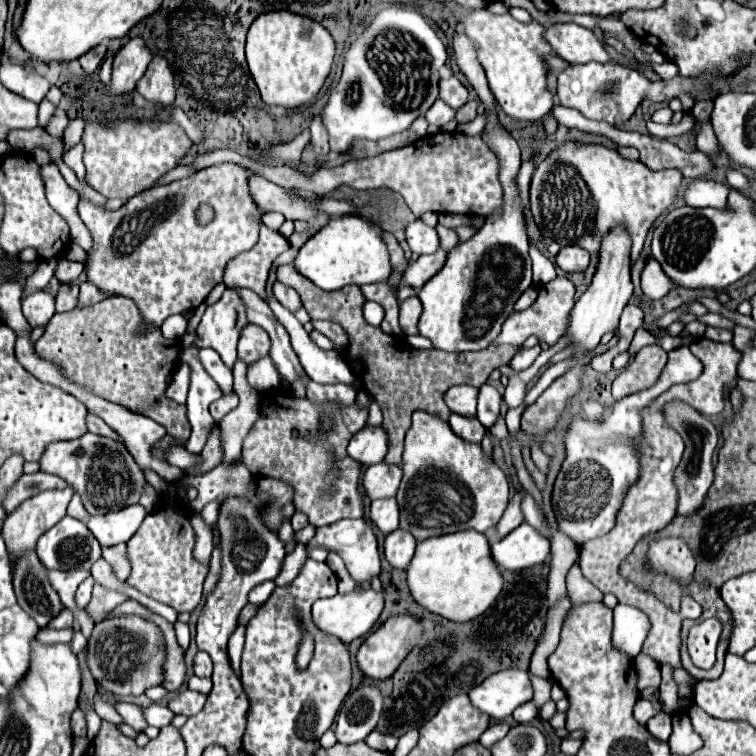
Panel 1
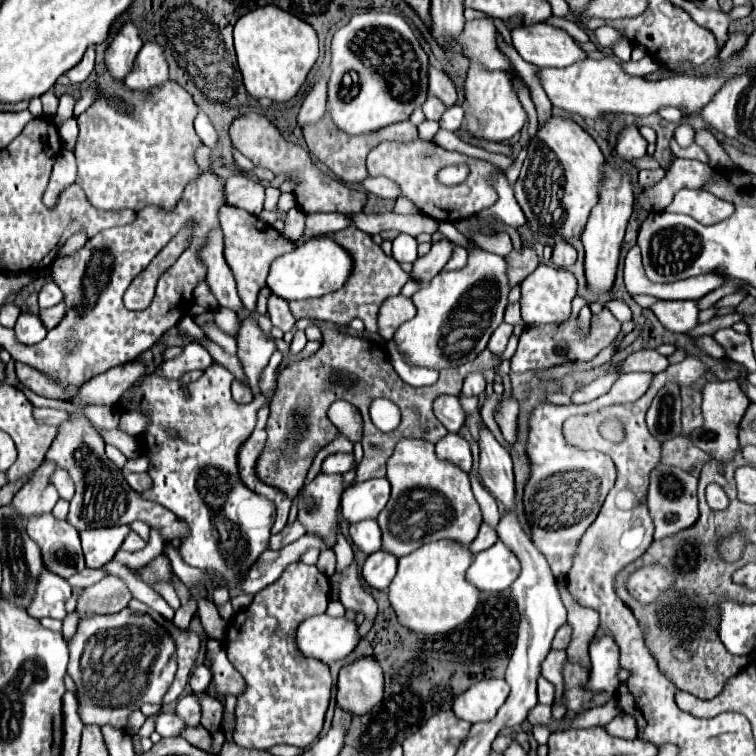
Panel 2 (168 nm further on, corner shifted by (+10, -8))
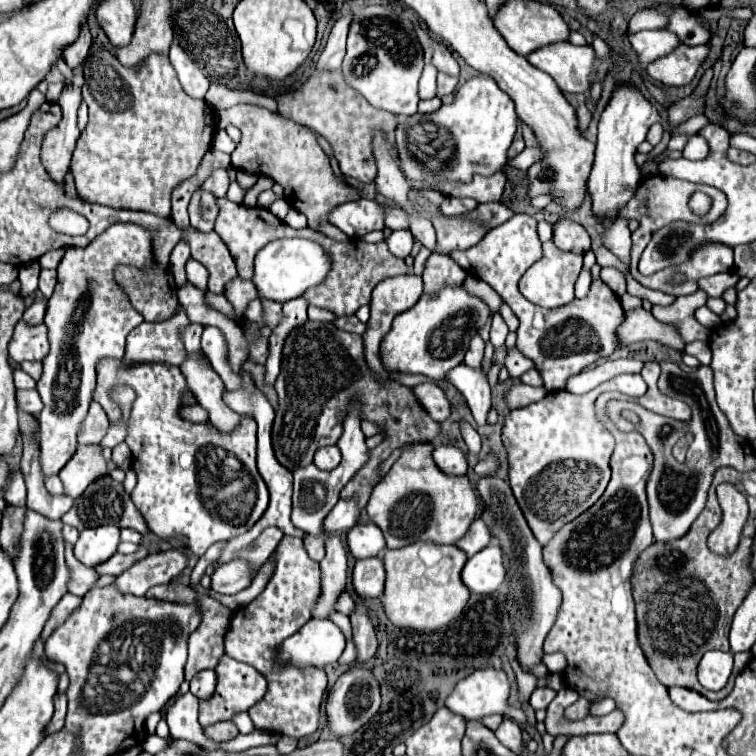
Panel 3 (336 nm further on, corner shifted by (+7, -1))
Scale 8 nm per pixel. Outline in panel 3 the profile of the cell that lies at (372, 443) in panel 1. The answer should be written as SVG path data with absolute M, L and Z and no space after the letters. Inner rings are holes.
M335 445L319 449L315 453L315 457L313 457L313 465L319 467L319 469L323 469L323 471L335 469L339 465L339 461L341 461L341 453L339 453L339 447L335 447Z

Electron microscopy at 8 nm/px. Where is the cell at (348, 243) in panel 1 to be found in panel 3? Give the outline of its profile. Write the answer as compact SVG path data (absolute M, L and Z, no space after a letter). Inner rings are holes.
M277 239L267 243L255 255L255 271L253 271L253 285L259 293L259 299L271 299L277 303L285 303L289 299L301 297L309 287L319 285L331 269L329 255L309 239Z

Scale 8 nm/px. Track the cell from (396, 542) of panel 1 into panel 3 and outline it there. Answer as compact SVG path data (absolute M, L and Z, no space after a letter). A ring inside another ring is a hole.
M379 557L363 559L355 563L353 569L353 589L361 599L381 597L385 587L385 569Z

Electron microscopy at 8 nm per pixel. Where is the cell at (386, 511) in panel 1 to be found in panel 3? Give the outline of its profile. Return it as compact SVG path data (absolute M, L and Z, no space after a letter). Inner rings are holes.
M373 523L367 525L355 525L347 533L347 547L349 553L359 561L359 559L369 559L369 557L379 557L381 551L385 549L385 537L379 527Z

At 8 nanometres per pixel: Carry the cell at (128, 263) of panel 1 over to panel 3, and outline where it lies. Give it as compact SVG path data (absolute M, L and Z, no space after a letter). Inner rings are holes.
M117 223L91 245L83 249L69 247L57 267L57 287L51 299L47 299L45 313L51 351L43 359L43 377L37 381L37 391L43 401L43 411L39 413L39 439L45 475L59 473L77 451L77 435L81 433L97 379L95 363L103 355L123 357L125 337L133 327L143 323L143 315L129 303L129 297L117 285L113 271L121 263L143 269L149 267L151 261L151 233L133 223Z

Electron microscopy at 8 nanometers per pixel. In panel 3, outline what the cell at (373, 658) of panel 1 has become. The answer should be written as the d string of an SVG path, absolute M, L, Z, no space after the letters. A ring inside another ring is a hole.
M351 667L347 673L343 673L333 689L327 695L327 727L331 735L335 737L345 737L355 733L359 727L363 727L379 709L381 705L381 695L379 695L379 683L373 677L369 669L363 667Z

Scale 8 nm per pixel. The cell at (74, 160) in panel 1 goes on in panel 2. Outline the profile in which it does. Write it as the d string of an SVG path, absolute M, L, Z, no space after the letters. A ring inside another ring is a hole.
M70 118L66 120L60 128L60 138L62 138L62 146L66 150L74 150L74 144L76 144L76 136L78 136L78 126L76 126L76 118Z

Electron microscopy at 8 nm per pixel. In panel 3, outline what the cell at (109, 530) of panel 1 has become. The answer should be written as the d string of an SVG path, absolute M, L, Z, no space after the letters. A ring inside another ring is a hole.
M115 525L83 529L75 543L75 557L87 567L95 567L101 565L101 561L113 557L117 553L117 545L119 545L119 527Z

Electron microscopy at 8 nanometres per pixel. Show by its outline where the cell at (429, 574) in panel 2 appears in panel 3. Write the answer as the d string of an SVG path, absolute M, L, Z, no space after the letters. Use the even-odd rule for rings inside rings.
M419 541L401 549L385 549L385 591L381 595L387 619L397 627L415 631L435 631L461 615L469 589L461 581L461 569L467 555L455 545L437 545Z

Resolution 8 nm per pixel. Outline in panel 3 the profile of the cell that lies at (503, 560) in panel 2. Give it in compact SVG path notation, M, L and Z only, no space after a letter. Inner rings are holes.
M487 545L469 557L461 571L461 581L471 593L477 595L489 595L497 591L505 581L503 553L495 545Z

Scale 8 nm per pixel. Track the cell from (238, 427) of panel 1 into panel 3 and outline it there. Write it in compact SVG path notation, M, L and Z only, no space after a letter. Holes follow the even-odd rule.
M237 275L227 283L224 295L232 304L236 316L244 317L245 309L249 302L257 297L257 291L255 291L255 287L253 287L253 283L250 280L242 280Z

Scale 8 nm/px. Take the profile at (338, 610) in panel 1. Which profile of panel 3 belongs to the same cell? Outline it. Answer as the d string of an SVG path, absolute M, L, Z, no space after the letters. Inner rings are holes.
M311 619L279 647L279 665L283 667L319 667L335 663L345 649L341 629L333 621Z

